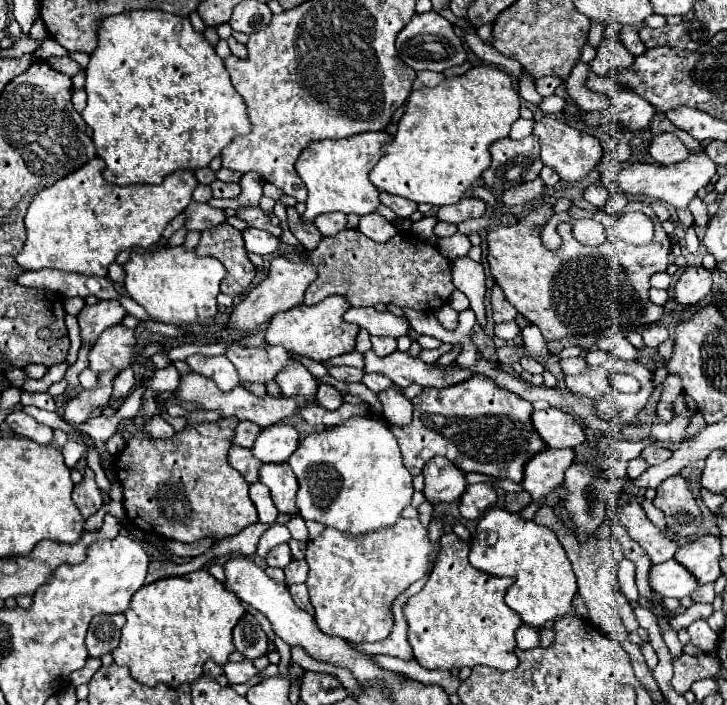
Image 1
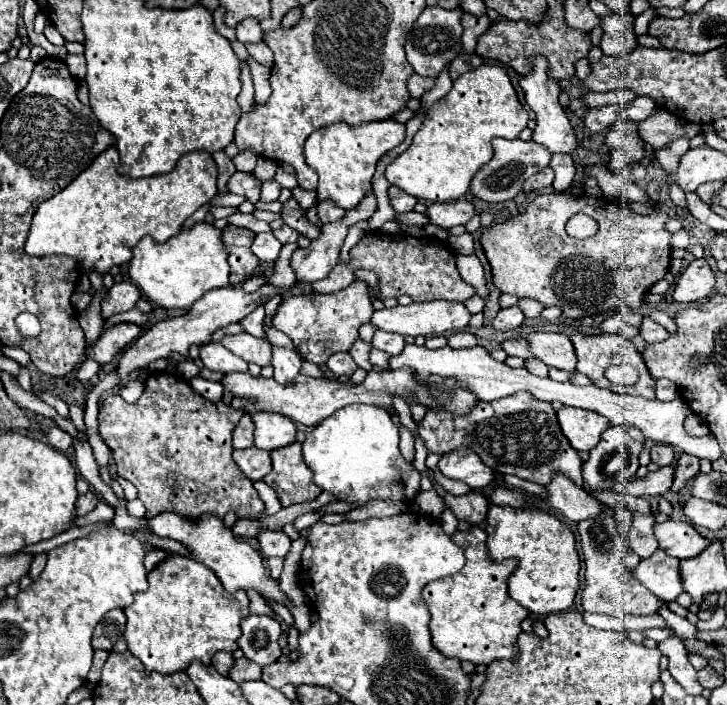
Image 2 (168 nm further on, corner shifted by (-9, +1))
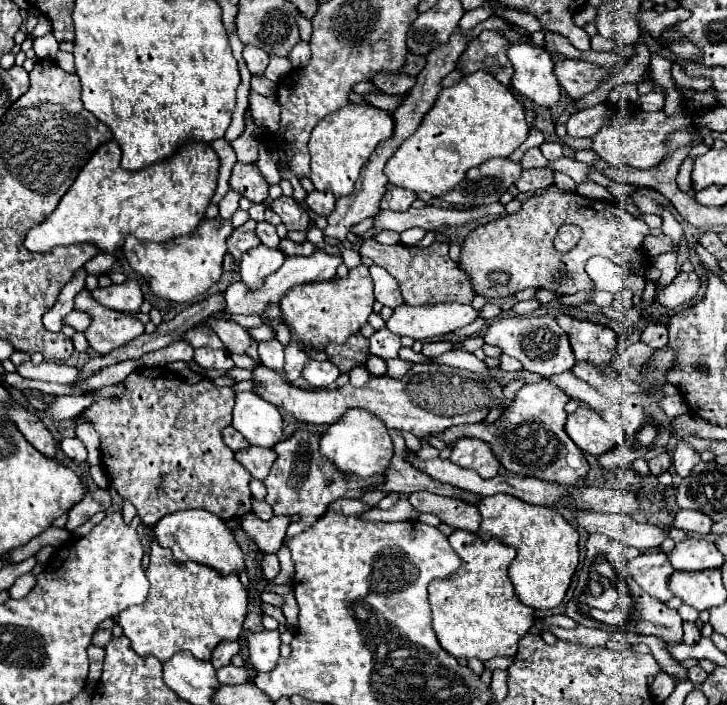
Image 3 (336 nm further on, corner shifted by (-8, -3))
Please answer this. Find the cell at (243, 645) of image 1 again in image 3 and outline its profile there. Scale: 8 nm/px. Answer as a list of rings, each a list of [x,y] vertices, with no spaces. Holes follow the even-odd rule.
[[[248,631],[246,633],[248,661],[256,671],[272,671],[280,659],[280,633],[278,631]]]

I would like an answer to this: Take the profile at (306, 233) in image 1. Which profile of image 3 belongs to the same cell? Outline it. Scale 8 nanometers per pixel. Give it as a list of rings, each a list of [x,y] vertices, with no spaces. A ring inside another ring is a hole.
[[[284,195],[278,197],[272,203],[272,211],[282,217],[282,223],[286,225],[288,231],[306,231],[310,225],[308,211],[300,203],[296,203],[292,197],[284,197]]]

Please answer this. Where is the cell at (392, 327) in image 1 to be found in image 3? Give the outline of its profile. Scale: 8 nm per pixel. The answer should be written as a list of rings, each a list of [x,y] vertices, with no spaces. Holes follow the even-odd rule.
[[[438,303],[438,305],[400,305],[394,309],[394,315],[386,321],[386,327],[396,335],[406,335],[412,339],[430,339],[438,335],[452,333],[472,323],[478,317],[478,311],[472,305],[460,303]]]

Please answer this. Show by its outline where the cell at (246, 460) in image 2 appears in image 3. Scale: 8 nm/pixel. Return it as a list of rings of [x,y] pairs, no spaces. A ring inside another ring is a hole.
[[[248,447],[242,451],[236,451],[236,461],[242,463],[248,469],[248,473],[260,481],[264,481],[268,477],[268,473],[274,465],[274,459],[276,459],[276,453],[272,449]]]

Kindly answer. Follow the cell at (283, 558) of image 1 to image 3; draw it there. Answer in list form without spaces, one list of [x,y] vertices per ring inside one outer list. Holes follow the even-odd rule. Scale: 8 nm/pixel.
[[[254,513],[242,517],[242,529],[262,553],[278,553],[278,549],[284,545],[288,523],[288,517],[272,517],[270,521],[258,519]]]

